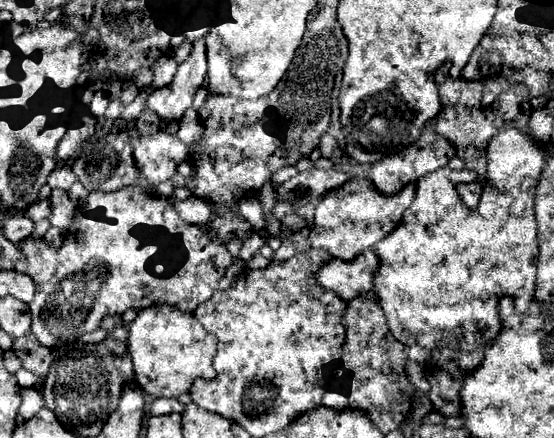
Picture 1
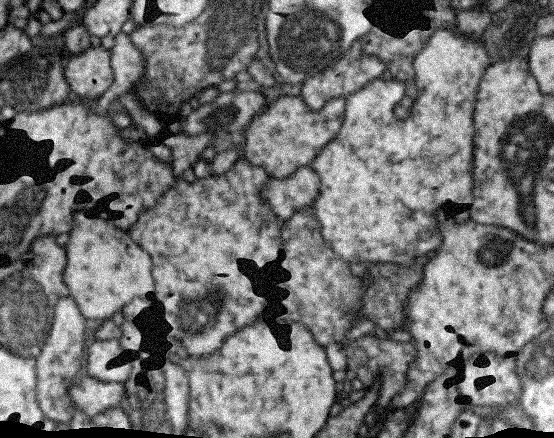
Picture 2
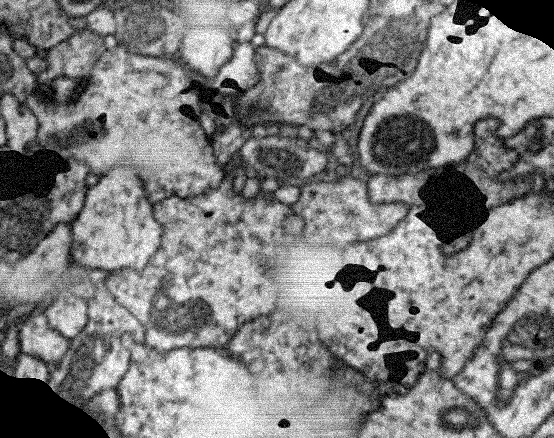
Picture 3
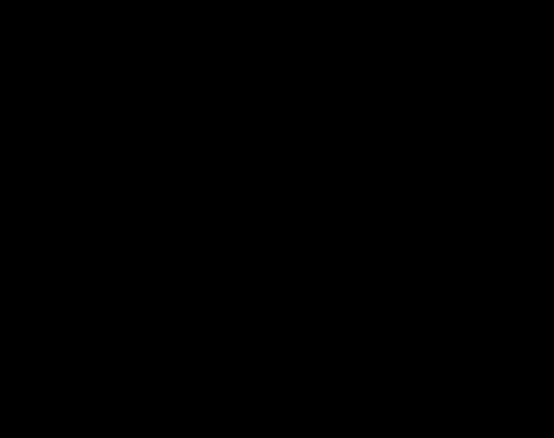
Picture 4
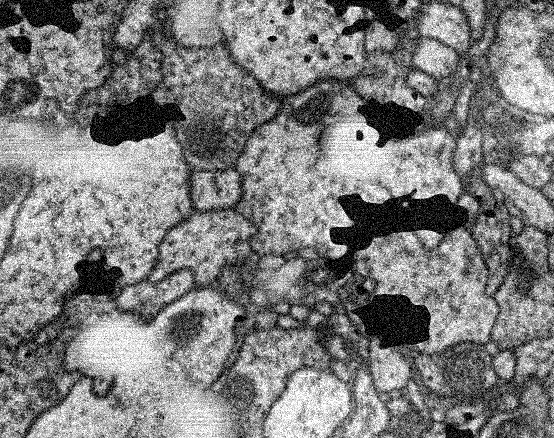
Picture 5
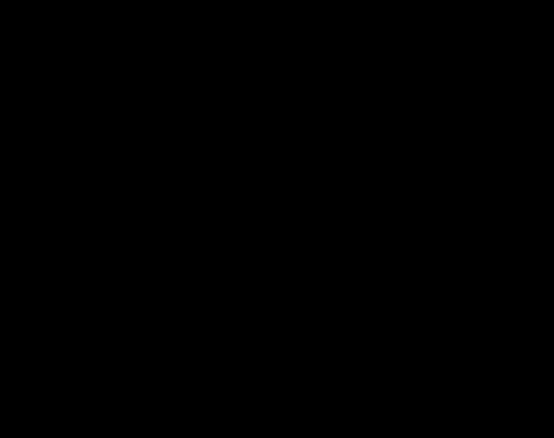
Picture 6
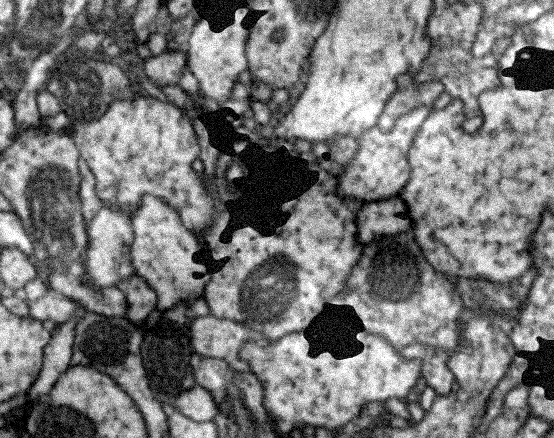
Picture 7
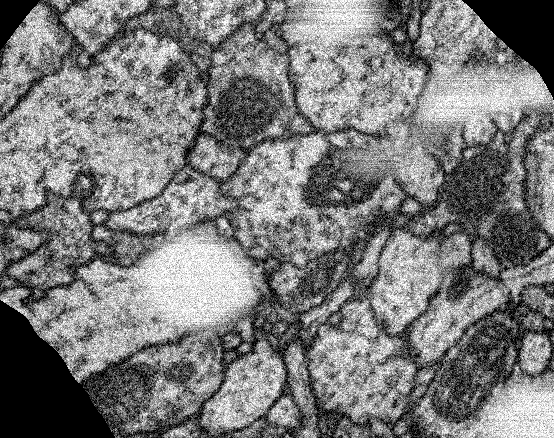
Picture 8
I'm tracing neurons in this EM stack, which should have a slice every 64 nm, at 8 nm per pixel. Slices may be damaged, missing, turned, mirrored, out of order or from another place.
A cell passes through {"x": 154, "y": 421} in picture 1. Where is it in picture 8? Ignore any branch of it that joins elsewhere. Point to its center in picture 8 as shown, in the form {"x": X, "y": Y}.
{"x": 479, "y": 127}

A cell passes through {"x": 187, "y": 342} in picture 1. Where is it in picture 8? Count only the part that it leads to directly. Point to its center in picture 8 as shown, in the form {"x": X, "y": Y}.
{"x": 410, "y": 274}

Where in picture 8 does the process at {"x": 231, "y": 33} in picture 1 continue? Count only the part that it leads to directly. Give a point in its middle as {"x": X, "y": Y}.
{"x": 252, "y": 384}

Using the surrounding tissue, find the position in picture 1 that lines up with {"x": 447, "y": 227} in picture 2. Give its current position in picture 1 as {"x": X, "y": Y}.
{"x": 514, "y": 311}

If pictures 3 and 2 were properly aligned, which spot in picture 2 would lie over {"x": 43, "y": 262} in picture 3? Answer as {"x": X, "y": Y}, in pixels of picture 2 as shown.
{"x": 66, "y": 331}

